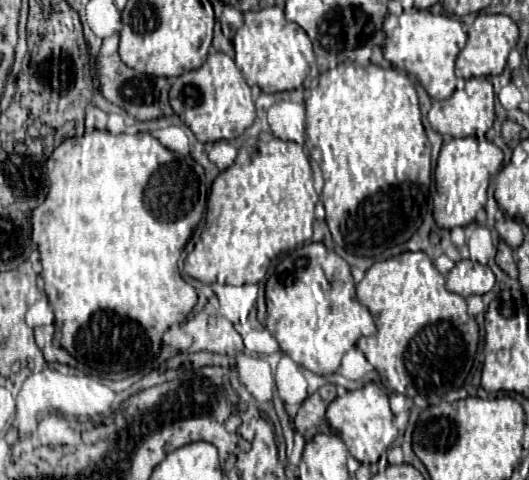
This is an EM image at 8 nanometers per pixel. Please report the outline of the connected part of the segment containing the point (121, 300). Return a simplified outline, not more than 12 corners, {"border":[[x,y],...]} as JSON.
{"border":[[178,126],[48,158],[56,342],[150,370],[196,306],[207,187]]}

